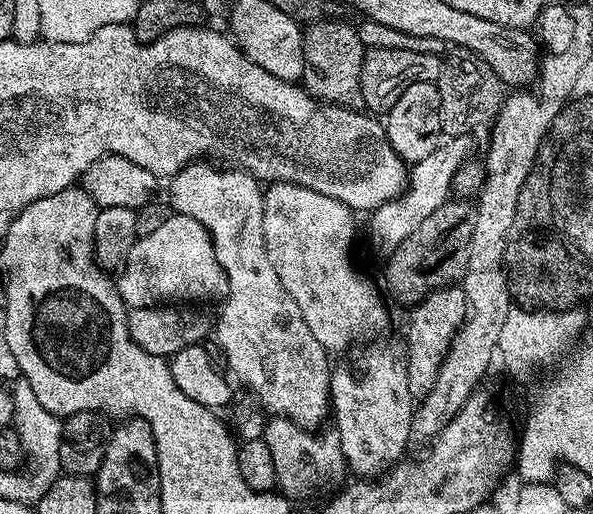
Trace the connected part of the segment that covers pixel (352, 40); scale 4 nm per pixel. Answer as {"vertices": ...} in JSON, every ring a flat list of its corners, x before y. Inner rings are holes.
{"vertices":[[322,21,304,28,305,37,305,74,303,86,314,99,326,105,353,105,361,94,361,70,367,48,359,41,359,30,342,21]]}

